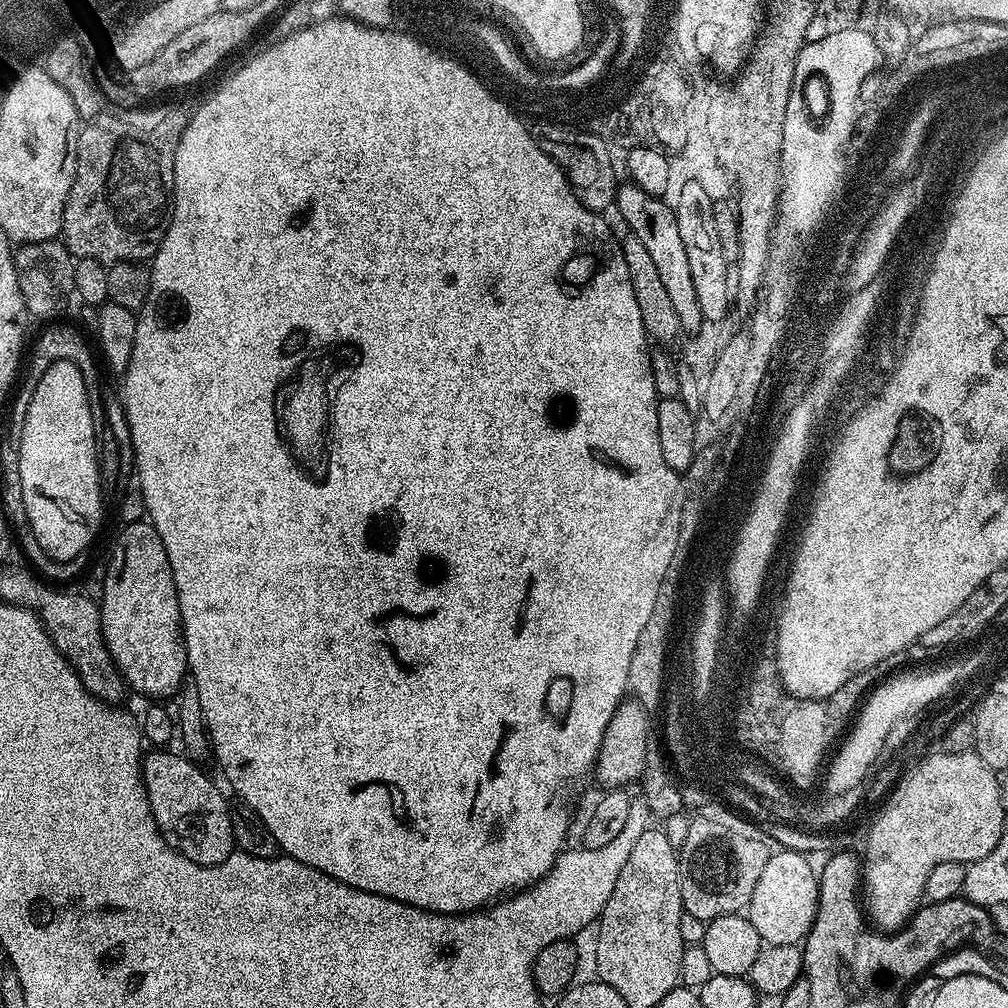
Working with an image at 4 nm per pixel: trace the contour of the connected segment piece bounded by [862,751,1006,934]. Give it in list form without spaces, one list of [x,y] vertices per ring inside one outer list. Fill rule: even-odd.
[[[975,751],[931,754],[918,772],[900,784],[900,792],[892,796],[892,804],[884,808],[884,816],[880,816],[876,832],[872,832],[871,848],[862,854],[862,900],[871,923],[888,934],[905,927],[925,899],[924,887],[930,870],[942,866],[942,862],[967,866],[986,858],[986,854],[998,846],[1004,827],[1006,813],[1002,810],[1000,782],[993,768],[986,766]]]

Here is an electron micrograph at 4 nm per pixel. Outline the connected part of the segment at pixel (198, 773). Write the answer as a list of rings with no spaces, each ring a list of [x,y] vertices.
[[[154,750],[142,760],[144,785],[155,824],[172,849],[181,849],[189,859],[216,862],[231,848],[229,805],[226,806],[221,792],[195,761],[168,751],[172,750]]]

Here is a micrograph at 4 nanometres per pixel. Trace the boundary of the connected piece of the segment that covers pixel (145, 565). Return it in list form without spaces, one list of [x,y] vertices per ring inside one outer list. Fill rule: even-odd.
[[[151,522],[124,524],[116,549],[108,560],[108,570],[103,573],[105,593],[98,601],[102,634],[124,683],[129,689],[144,696],[168,696],[179,693],[181,684],[189,675],[186,629],[180,621],[180,593],[174,586],[172,560],[166,558],[166,546],[158,538],[158,530]]]

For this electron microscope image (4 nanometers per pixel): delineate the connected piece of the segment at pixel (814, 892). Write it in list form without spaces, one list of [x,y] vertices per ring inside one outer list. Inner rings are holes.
[[[776,850],[769,855],[766,867],[758,877],[758,886],[750,898],[746,915],[758,930],[765,945],[799,945],[816,921],[818,910],[818,872],[803,852]]]

